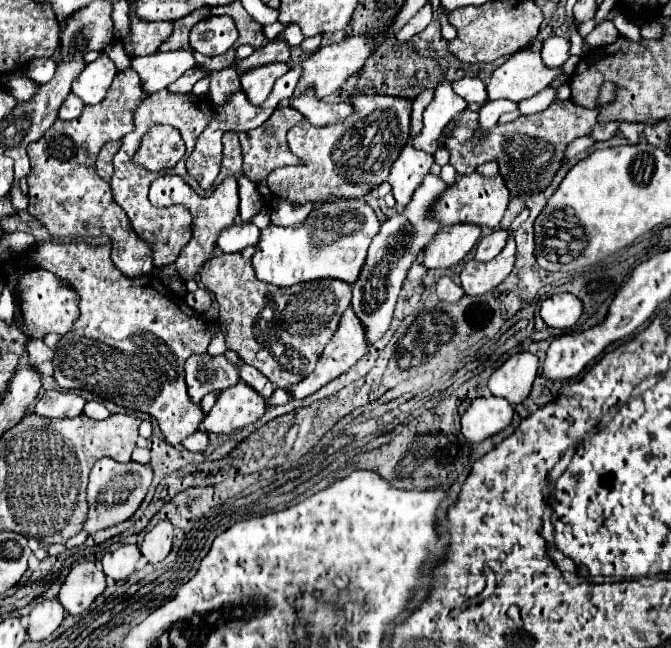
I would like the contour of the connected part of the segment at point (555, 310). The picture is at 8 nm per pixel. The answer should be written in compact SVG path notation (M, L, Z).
M558 293L546 301L542 301L540 317L552 329L568 329L582 315L582 303L572 293Z

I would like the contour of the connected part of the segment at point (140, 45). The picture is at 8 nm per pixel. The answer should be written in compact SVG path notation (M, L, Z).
M128 11L130 17L130 35L120 37L124 51L132 57L150 55L156 51L173 31L173 23L169 21L147 22L136 19L136 11Z

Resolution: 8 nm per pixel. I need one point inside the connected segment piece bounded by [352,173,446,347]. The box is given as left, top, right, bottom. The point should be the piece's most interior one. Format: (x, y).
(402, 237)

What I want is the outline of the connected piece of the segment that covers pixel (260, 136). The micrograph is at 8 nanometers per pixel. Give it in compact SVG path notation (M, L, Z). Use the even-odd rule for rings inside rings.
M278 105L276 111L270 115L268 123L260 125L258 129L252 129L252 131L242 131L238 133L240 135L240 145L242 145L242 157L244 157L244 167L242 167L242 173L258 183L262 181L268 171L274 171L276 167L286 167L286 165L300 165L300 157L292 155L292 151L288 149L288 143L286 143L286 133L292 129L292 125L296 125L298 121L302 119L302 115L292 109L290 105Z

